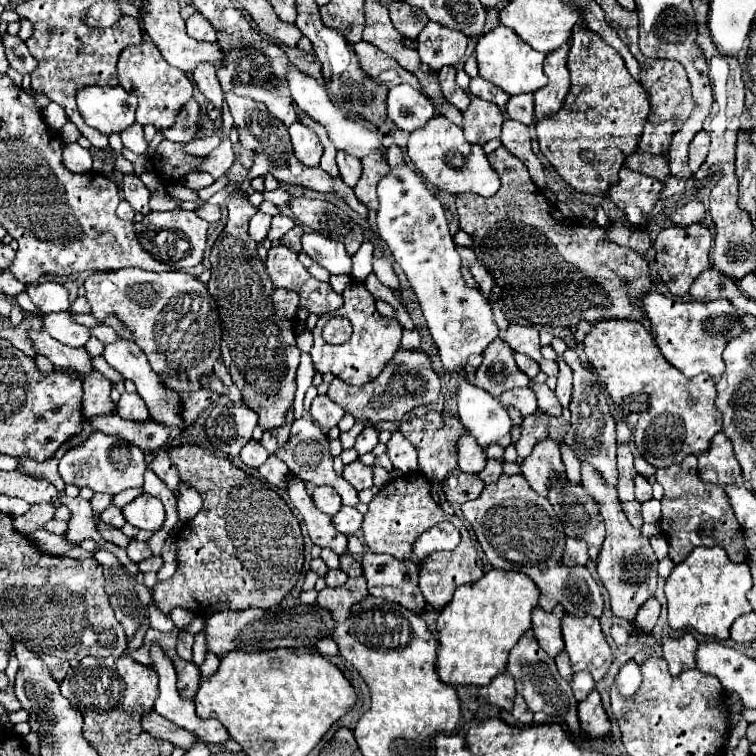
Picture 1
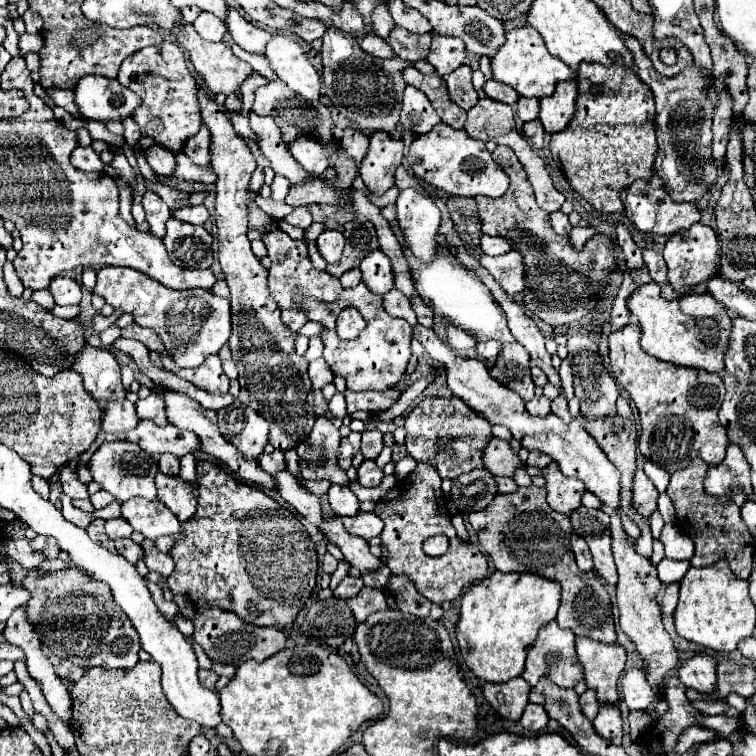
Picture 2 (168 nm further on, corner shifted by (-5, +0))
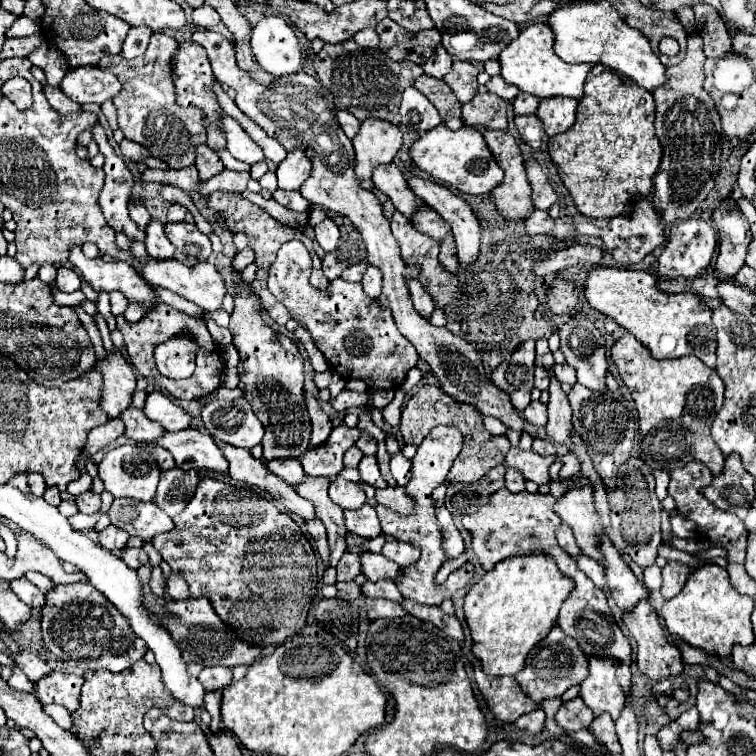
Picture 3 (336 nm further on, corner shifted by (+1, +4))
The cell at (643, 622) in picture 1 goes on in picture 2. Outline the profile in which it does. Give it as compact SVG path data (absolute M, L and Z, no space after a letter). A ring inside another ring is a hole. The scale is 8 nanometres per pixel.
M669 584L665 588L663 600L661 600L661 614L673 614L675 612L677 596L679 596L679 584Z

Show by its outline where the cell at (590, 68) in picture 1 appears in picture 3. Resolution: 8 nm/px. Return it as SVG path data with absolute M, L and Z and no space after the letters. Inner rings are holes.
M597 64L585 80L585 96L579 102L563 96L543 98L537 116L545 132L553 136L549 140L549 154L579 214L589 218L629 216L633 212L633 198L647 198L653 192L653 176L663 158L663 148L653 128L655 102L649 92L627 80L627 76L617 76L617 72L613 74Z

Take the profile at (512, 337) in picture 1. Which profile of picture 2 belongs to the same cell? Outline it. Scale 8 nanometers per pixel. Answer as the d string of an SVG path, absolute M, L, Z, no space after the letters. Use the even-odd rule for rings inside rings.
M403 248L403 252L405 252L405 258L411 268L415 290L419 292L421 300L435 314L451 320L453 324L457 324L461 328L475 332L475 336L479 336L479 340L497 340L501 344L517 342L513 338L513 334L509 332L505 314L503 314L501 306L493 300L489 288L481 282L481 278L473 270L465 268L455 256L451 256L449 250L443 248L443 252L439 252L439 256L431 264L419 264L419 260L415 260L411 256L411 252L407 252L407 248Z

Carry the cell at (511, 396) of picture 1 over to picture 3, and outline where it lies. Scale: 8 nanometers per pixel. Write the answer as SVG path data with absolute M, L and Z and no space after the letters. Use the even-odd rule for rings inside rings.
M531 402L523 410L523 418L533 426L545 426L547 424L547 406L543 402Z

